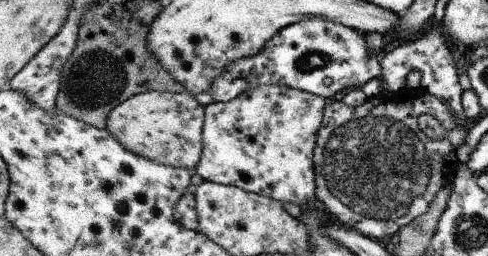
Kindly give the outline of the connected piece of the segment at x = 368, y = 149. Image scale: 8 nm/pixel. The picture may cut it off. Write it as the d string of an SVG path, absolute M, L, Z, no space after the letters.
M421 86L415 89L404 87L397 93L380 93L356 108L342 101L325 106L314 151L315 195L319 204L329 209L331 216L336 215L345 228L369 239L395 237L402 227L408 226L428 210L439 190L453 183L461 168L456 150L445 139L433 142L419 130L418 118L424 114L440 121L447 130L456 127L449 105Z

